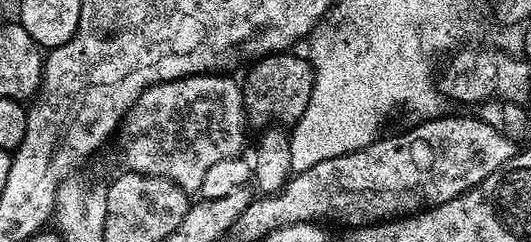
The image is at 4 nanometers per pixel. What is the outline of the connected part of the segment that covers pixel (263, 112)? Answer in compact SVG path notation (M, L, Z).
M277 52L257 57L256 63L242 78L244 112L249 119L257 118L260 124L295 124L306 112L314 88L312 63L307 57L299 58L296 52Z

